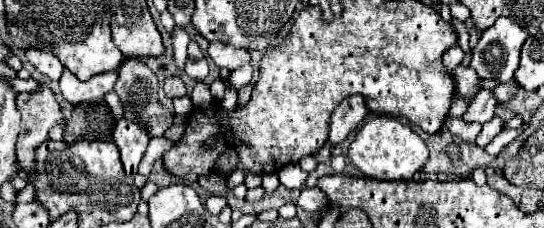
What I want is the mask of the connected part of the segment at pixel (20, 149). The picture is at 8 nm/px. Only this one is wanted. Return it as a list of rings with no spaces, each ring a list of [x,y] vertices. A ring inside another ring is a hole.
[[[41,84],[35,92],[19,94],[17,108],[21,112],[21,132],[17,142],[17,158],[23,166],[31,168],[33,164],[33,150],[49,136],[49,130],[65,122],[59,104],[47,84]]]

